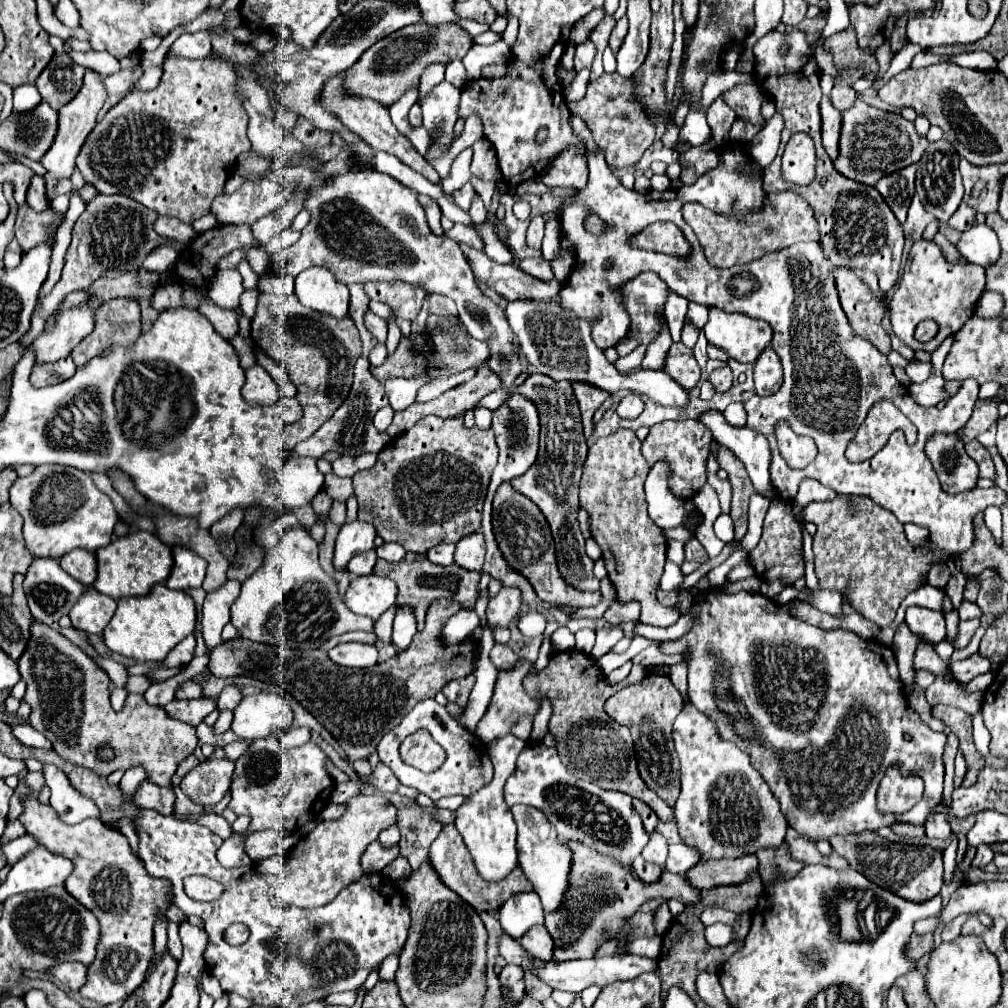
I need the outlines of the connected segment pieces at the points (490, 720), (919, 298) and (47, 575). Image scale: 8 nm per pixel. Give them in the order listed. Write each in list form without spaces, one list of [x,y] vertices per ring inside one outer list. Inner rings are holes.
[[[518,658],[518,662],[510,668],[510,670],[500,670],[498,672],[498,678],[496,678],[496,686],[494,686],[494,696],[490,700],[490,706],[484,714],[484,718],[478,722],[474,734],[482,740],[482,742],[492,742],[492,738],[500,738],[500,734],[510,734],[510,728],[512,724],[516,722],[516,718],[524,716],[524,714],[530,714],[534,716],[536,714],[536,708],[538,704],[524,692],[522,688],[522,680],[524,676],[530,672],[532,664],[526,660],[526,658]]]
[[[918,240],[914,242],[908,254],[908,264],[904,266],[898,288],[894,290],[894,296],[888,302],[892,330],[912,350],[934,352],[950,334],[960,330],[960,326],[970,318],[970,314],[974,312],[974,302],[978,302],[982,292],[984,292],[984,268],[970,264],[966,260],[950,262],[946,260],[938,244],[930,240]],[[926,318],[936,320],[940,324],[940,330],[930,342],[922,344],[914,338],[914,330]]]
[[[36,558],[26,574],[24,580],[24,592],[28,594],[30,612],[34,618],[40,618],[42,622],[48,622],[48,626],[58,628],[58,620],[70,612],[70,608],[78,602],[78,598],[88,590],[82,582],[68,576],[60,564],[54,558]]]

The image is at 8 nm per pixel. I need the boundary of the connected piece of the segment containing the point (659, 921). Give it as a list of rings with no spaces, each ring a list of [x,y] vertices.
[[[662,904],[662,906],[656,910],[656,920],[654,920],[654,926],[656,926],[658,936],[662,936],[662,934],[668,930],[670,922],[672,922],[672,914],[670,914],[668,906],[666,906],[666,904]]]

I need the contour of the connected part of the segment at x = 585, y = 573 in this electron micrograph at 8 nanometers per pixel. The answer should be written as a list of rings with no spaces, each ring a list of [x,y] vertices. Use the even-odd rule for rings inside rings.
[[[530,372],[524,384],[516,390],[520,396],[528,398],[538,408],[540,418],[540,442],[538,442],[538,458],[530,466],[530,470],[518,478],[512,478],[510,484],[520,494],[528,496],[546,516],[554,542],[556,542],[556,560],[562,578],[578,588],[596,592],[600,588],[600,580],[592,574],[592,560],[584,552],[584,536],[578,528],[578,484],[582,476],[582,466],[588,454],[586,438],[582,434],[582,418],[576,396],[572,392],[570,382],[556,382],[540,372]]]

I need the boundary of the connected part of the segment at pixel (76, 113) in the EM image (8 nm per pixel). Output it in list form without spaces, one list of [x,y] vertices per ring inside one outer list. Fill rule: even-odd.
[[[86,70],[84,86],[76,94],[76,98],[60,108],[60,134],[56,134],[56,142],[52,144],[52,150],[48,150],[48,154],[40,160],[40,164],[46,168],[44,182],[46,182],[46,198],[48,198],[48,202],[52,200],[56,182],[62,180],[62,178],[70,178],[72,176],[72,172],[76,168],[76,156],[80,154],[82,144],[86,142],[88,134],[96,126],[96,116],[98,116],[98,110],[102,108],[106,96],[108,96],[108,92],[106,92],[106,86],[102,82],[102,76],[98,72]]]

